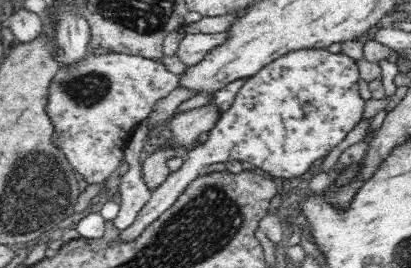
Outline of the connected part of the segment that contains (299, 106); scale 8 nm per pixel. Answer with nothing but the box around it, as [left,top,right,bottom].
[119,48,365,242]

